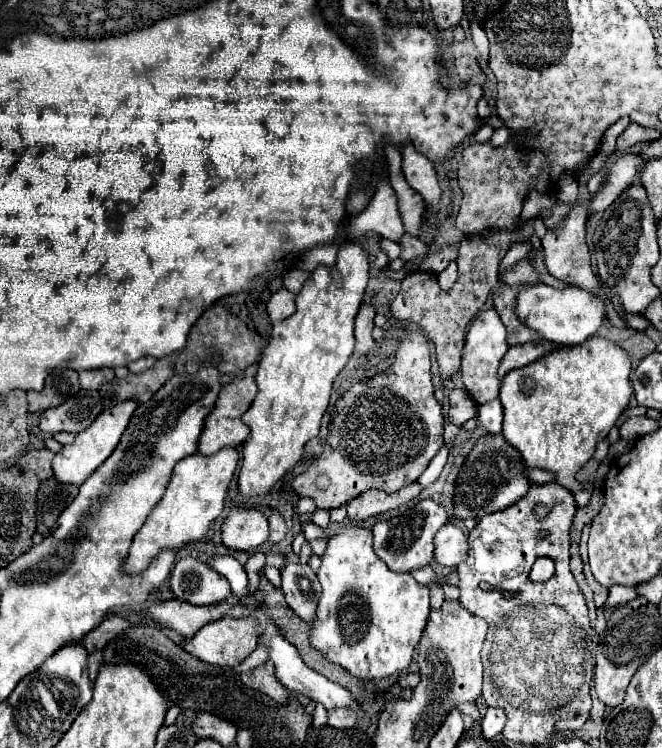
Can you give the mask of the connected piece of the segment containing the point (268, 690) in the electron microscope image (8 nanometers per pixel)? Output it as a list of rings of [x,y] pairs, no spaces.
[[[270,660],[266,664],[258,666],[258,668],[252,668],[250,672],[244,672],[240,676],[240,680],[248,688],[254,688],[254,690],[262,692],[276,702],[284,702],[288,698],[288,690],[282,684],[278,684],[278,680],[274,676],[274,664]]]

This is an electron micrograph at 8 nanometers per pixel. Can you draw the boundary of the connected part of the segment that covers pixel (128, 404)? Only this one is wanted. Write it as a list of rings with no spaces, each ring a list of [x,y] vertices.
[[[126,400],[126,402],[116,404],[114,408],[104,410],[104,412],[94,420],[94,424],[92,424],[90,428],[82,430],[82,432],[76,436],[74,444],[62,446],[62,450],[60,450],[60,452],[54,456],[54,460],[52,460],[54,478],[56,478],[58,482],[66,482],[66,484],[80,486],[80,484],[112,454],[112,450],[116,448],[116,444],[118,444],[122,432],[126,430],[126,426],[128,426],[128,422],[130,422],[130,416],[132,416],[132,412],[136,410],[136,406],[138,406],[136,402]]]

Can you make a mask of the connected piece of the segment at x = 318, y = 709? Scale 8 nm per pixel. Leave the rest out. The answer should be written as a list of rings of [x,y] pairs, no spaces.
[[[317,704],[312,713],[312,724],[314,727],[326,727],[328,725],[327,710],[322,704]]]

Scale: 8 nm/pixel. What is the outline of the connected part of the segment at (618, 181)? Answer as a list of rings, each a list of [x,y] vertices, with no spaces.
[[[626,154],[622,158],[618,158],[604,184],[602,184],[602,192],[594,195],[592,202],[590,202],[590,210],[598,212],[598,210],[606,210],[614,198],[618,198],[618,194],[622,194],[622,190],[626,190],[626,186],[632,186],[638,178],[638,172],[642,172],[644,166],[644,158],[640,154]]]

